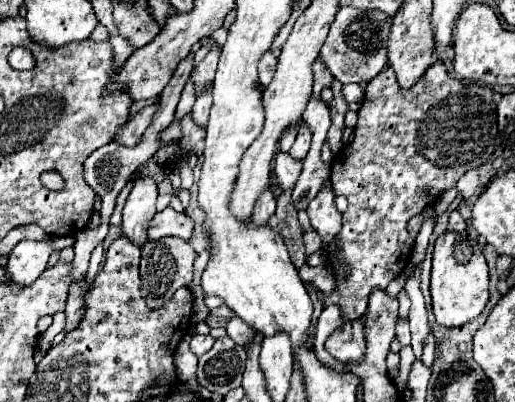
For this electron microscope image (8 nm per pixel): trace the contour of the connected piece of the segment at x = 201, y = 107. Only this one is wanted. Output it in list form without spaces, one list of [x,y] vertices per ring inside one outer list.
[[[208,90],[206,94],[196,98],[196,104],[194,104],[194,110],[192,110],[192,118],[194,118],[194,122],[198,122],[200,128],[206,128],[206,124],[208,124],[210,106],[212,106],[212,92]]]

